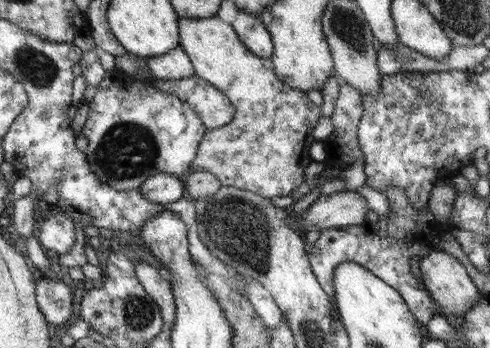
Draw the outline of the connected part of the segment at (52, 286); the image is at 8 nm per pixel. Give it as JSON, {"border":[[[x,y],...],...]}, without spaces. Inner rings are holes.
{"border":[[[40,276],[37,282],[37,303],[47,323],[59,329],[70,322],[73,311],[71,289],[55,276]]]}

